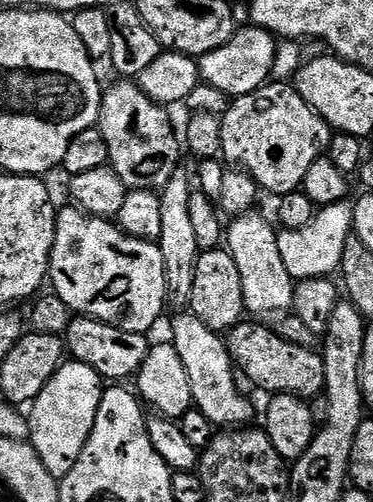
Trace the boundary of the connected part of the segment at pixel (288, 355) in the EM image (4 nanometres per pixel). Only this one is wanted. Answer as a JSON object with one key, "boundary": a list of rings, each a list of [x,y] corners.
{"boundary":[[[242,321],[228,330],[225,335],[227,349],[230,351],[232,362],[236,368],[247,375],[253,381],[256,390],[269,391],[268,394],[291,393],[304,399],[313,399],[324,392],[324,361],[322,354],[316,350],[299,347],[289,343],[288,340],[281,339],[278,333],[272,328],[261,326],[264,324],[252,321]]]}

